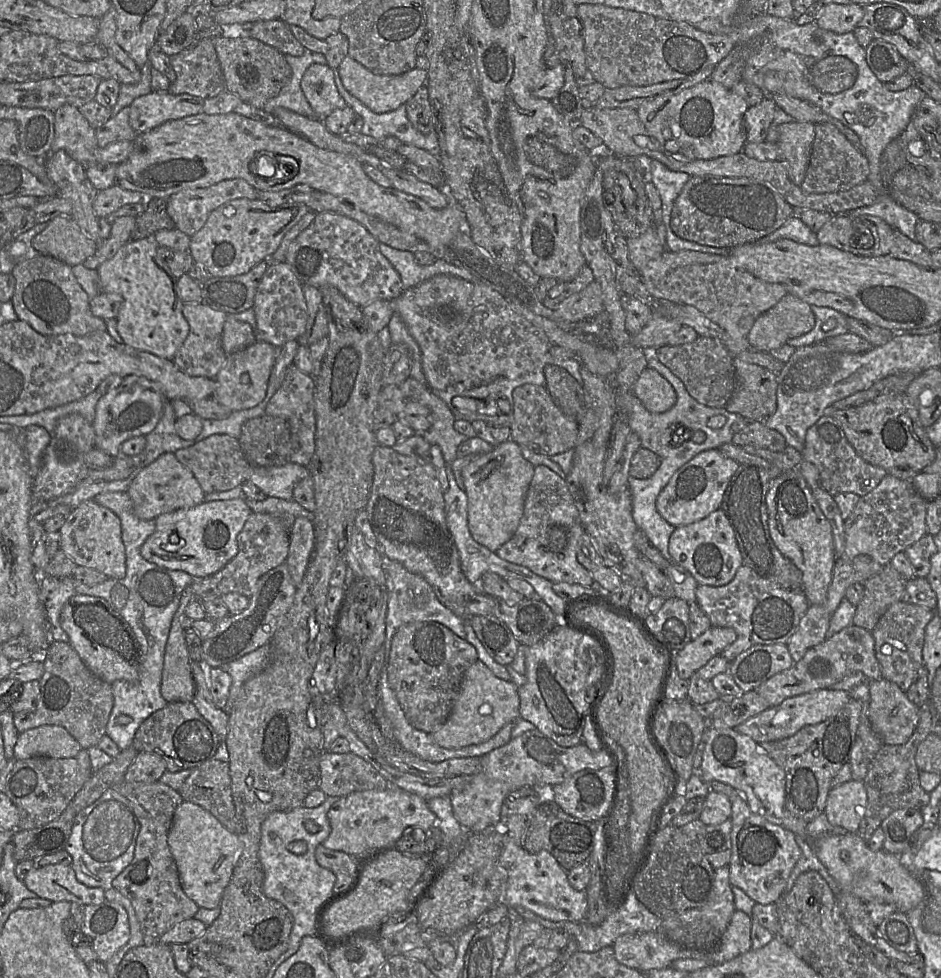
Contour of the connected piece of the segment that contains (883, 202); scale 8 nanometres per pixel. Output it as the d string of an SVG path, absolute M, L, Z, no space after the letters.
M881 194L874 204L851 210L846 214L850 218L867 215L879 217L913 241L916 241L916 224L922 220L914 212L897 203L890 194Z

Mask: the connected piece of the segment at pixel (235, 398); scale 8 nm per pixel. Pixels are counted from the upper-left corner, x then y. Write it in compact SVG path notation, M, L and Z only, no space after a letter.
M264 341L253 344L227 355L225 363L217 373L216 388L211 398L231 411L244 410L258 405L265 397L268 380L278 348Z

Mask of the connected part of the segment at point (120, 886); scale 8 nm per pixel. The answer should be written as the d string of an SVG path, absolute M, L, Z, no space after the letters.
M160 780L152 783L122 781L118 791L132 804L140 823L134 857L112 881L112 887L127 897L140 923L144 946L151 946L176 924L194 918L200 909L183 891L177 866L168 845L168 833L176 808L184 801L180 793Z

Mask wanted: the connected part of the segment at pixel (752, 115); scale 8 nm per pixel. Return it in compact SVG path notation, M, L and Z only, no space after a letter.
M764 97L760 103L749 107L745 114L747 142L759 143L766 141L777 108L772 97Z

